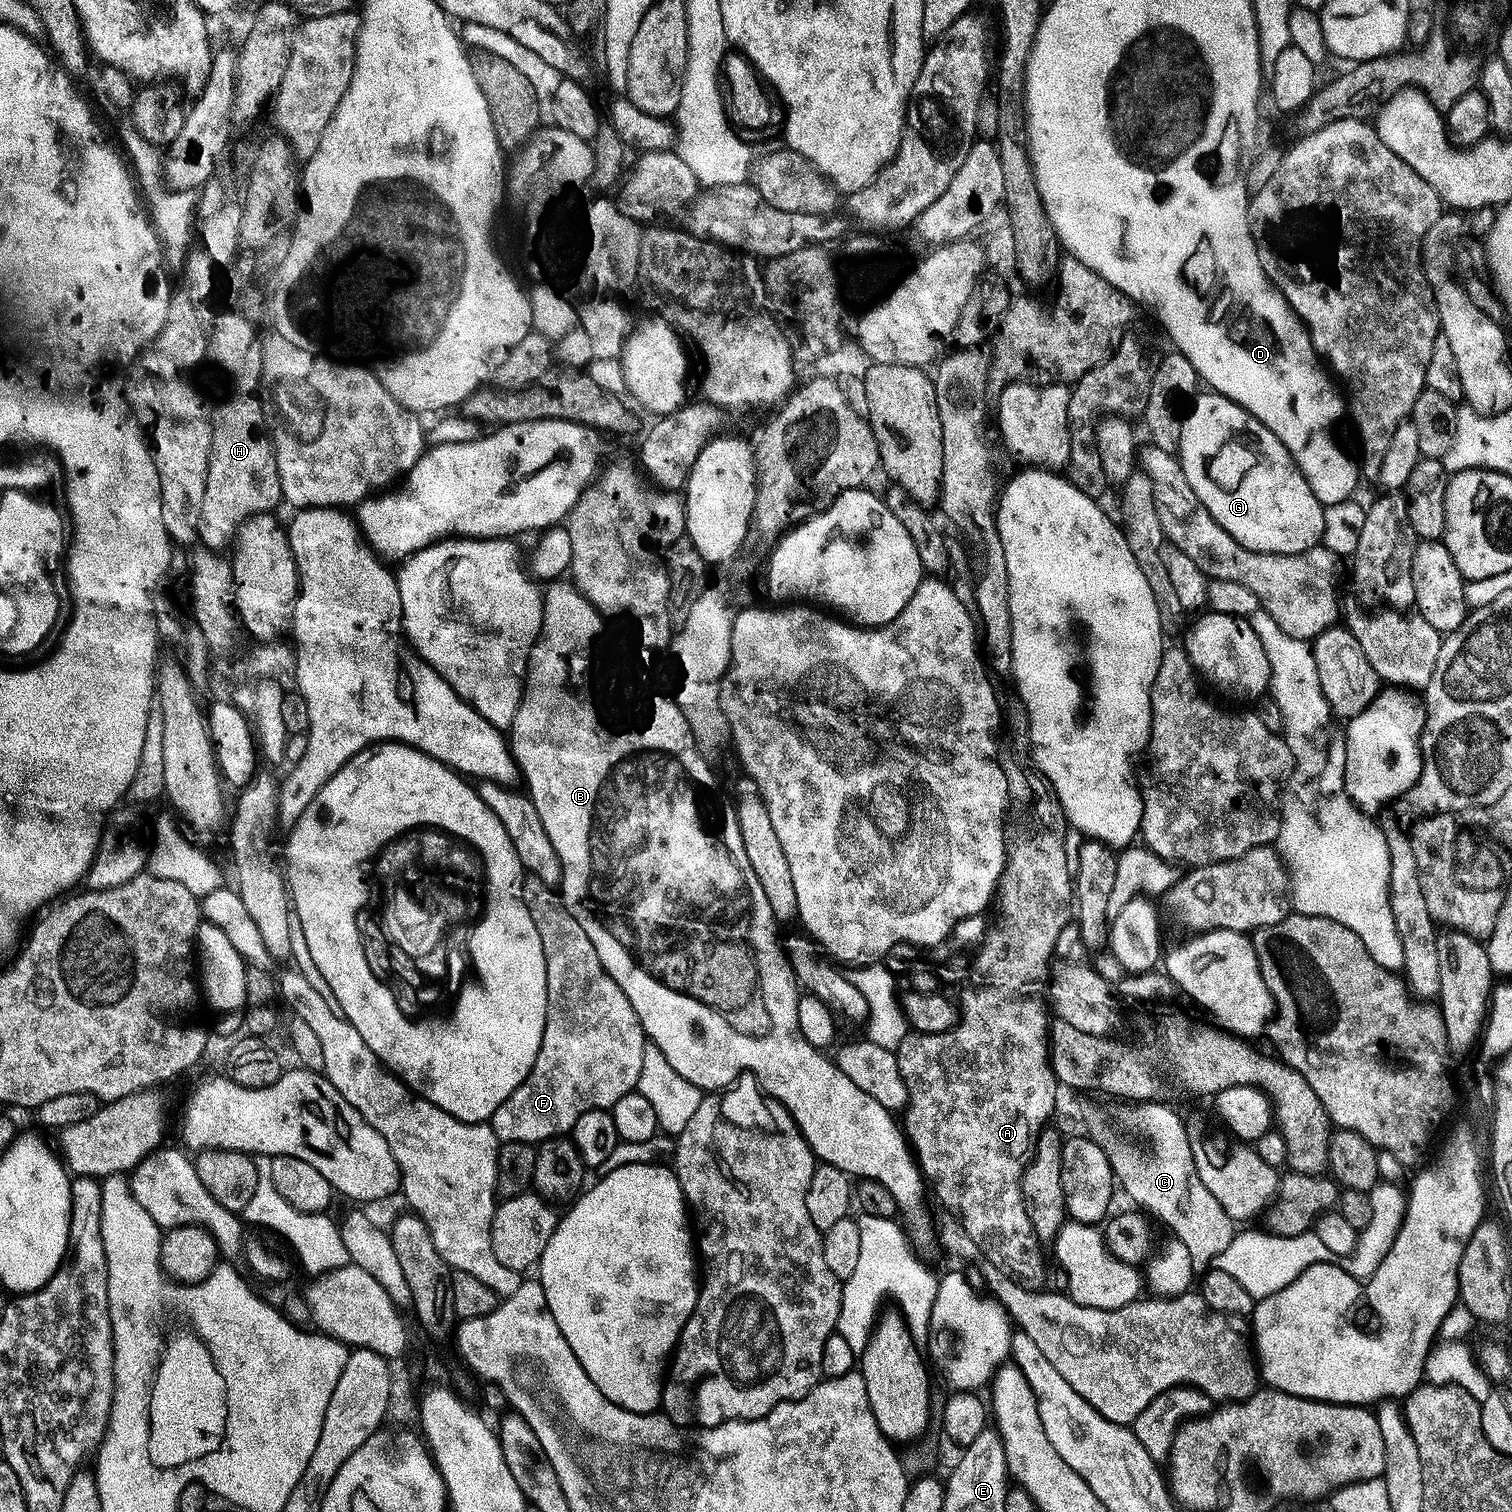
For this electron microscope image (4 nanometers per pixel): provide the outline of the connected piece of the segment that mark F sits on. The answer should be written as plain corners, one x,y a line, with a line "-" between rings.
539,882
532,883
526,888
528,905
538,926
538,934
542,934
548,975
546,1030
534,1070
530,1070
526,1082
522,1082
516,1093
492,1115
490,1123
496,1137
504,1144
539,1146
545,1140
567,1137
582,1114
611,1110
622,1098
635,1093
640,1086
642,1058
649,1041
638,1014
634,1014
634,1006
630,1006
630,998
626,998
614,978
606,974
602,958
598,958
598,950
594,950
594,942
590,942
586,930
582,930
567,904
553,889

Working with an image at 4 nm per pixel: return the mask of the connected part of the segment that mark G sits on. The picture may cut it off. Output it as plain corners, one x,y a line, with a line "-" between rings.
1201,395
1192,404
1178,451
1179,462
1202,506
1210,510
1214,522
1218,522
1218,526
1222,526
1230,538
1251,552
1297,556
1321,547
1325,507
1318,502
1318,498
1314,498
1314,490
1310,490
1310,482
1297,466
1290,450
1286,450
1279,438
1242,406
1224,396
1207,395

